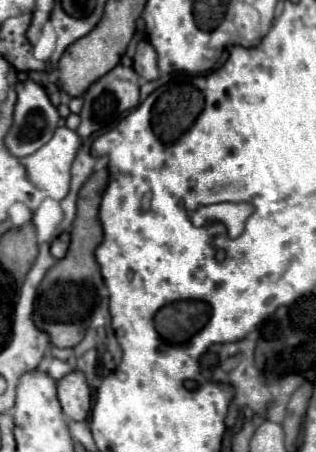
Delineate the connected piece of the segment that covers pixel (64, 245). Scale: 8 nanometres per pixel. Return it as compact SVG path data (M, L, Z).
M61 234L61 236L57 236L57 238L53 240L53 244L51 244L51 254L53 254L55 258L63 258L65 252L67 252L67 248L69 248L69 234Z

